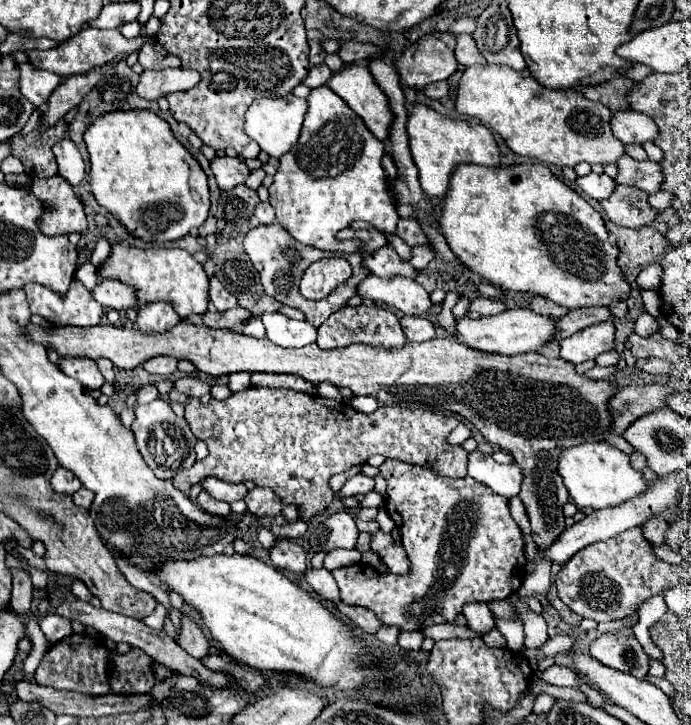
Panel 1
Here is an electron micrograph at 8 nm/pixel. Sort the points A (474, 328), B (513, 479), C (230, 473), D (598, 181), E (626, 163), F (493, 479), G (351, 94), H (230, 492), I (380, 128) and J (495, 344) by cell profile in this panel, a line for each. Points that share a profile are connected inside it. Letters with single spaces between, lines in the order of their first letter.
A J
B F
C
D
E
G I
H

